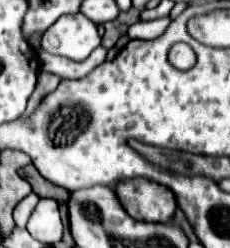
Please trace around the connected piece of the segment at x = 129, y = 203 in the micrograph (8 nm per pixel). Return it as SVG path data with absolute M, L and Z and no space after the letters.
M147 179L121 181L121 185L117 185L117 193L127 213L131 213L131 217L139 221L167 223L173 219L177 211L175 195L155 181Z

